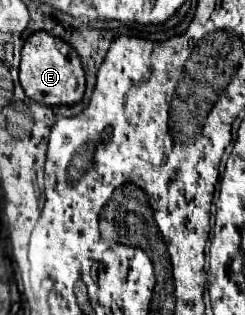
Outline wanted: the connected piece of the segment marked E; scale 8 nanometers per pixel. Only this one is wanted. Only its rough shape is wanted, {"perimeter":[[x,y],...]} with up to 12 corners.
{"perimeter":[[43,30],[23,44],[19,80],[45,106],[77,104],[77,50]]}

